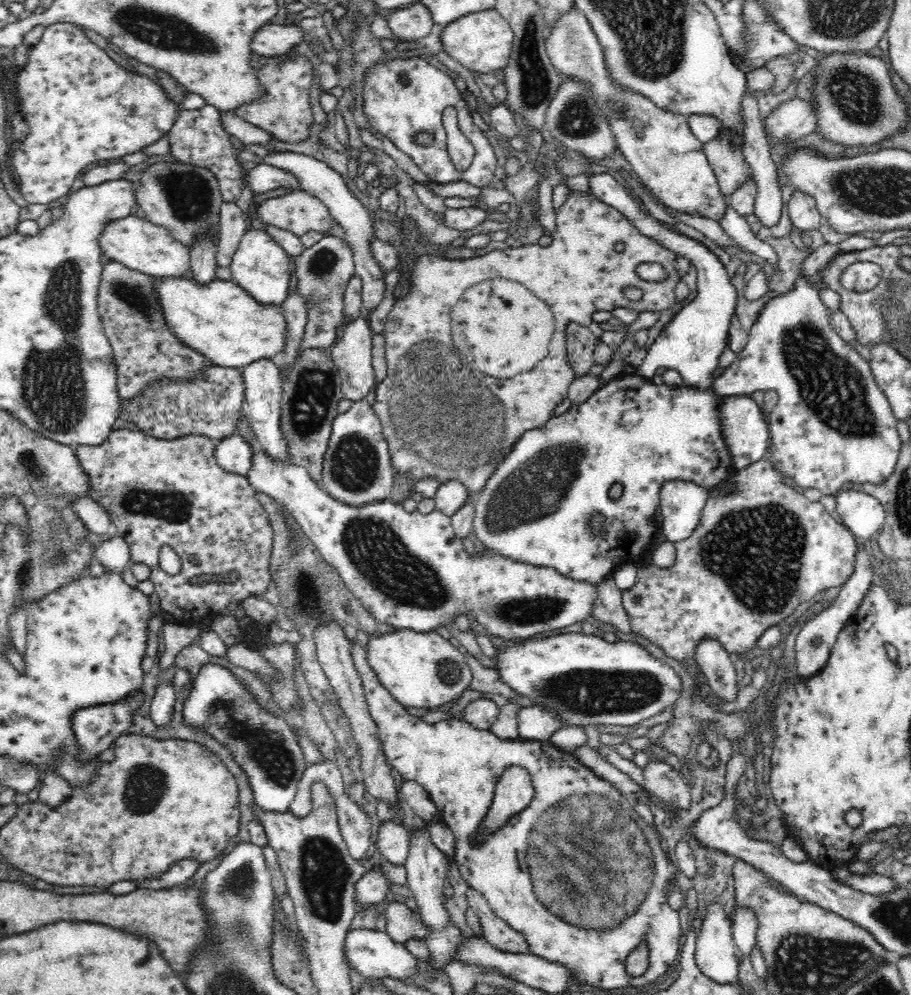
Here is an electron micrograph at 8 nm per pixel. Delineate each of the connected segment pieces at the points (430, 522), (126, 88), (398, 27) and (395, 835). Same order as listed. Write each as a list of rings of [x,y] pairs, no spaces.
[[[243,416],[235,434],[242,437],[253,450],[251,465],[245,474],[252,490],[269,494],[295,517],[302,532],[313,542],[321,556],[339,572],[353,597],[384,626],[391,626],[396,631],[410,629],[428,632],[446,625],[450,620],[454,621],[458,612],[468,612],[492,634],[512,638],[516,643],[540,632],[574,624],[590,615],[594,607],[596,591],[592,583],[574,582],[571,577],[556,572],[550,566],[514,561],[503,555],[500,558],[482,556],[482,560],[470,560],[466,558],[462,542],[454,533],[451,517],[446,513],[434,509],[429,514],[417,510],[414,514],[408,514],[402,506],[382,501],[368,506],[344,504],[312,480],[306,468],[296,466],[290,460],[269,458]]]
[[[72,23],[47,26],[42,40],[30,47],[26,68],[18,72],[18,93],[23,118],[30,126],[27,137],[18,149],[11,152],[11,166],[18,178],[18,189],[26,202],[45,204],[70,194],[74,178],[100,160],[119,159],[138,150],[171,130],[176,118],[176,104],[172,104],[160,86],[146,76],[128,74],[112,62],[104,50],[88,39],[82,27]]]
[[[417,3],[410,8],[402,7],[388,12],[386,20],[395,38],[402,42],[418,41],[424,38],[434,24],[430,13],[424,6]]]
[[[399,819],[388,820],[380,826],[377,840],[377,851],[390,864],[405,866],[409,856],[409,830]]]

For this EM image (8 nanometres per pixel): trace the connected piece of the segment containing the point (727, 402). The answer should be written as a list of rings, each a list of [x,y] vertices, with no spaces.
[[[719,395],[717,417],[724,445],[730,453],[736,470],[758,462],[766,454],[770,440],[767,413],[760,408],[751,395]]]

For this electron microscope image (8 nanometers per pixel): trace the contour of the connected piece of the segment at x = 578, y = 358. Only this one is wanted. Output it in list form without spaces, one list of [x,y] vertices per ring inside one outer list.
[[[571,323],[566,328],[567,359],[577,378],[587,376],[595,364],[593,357],[598,342],[594,334],[586,326]]]

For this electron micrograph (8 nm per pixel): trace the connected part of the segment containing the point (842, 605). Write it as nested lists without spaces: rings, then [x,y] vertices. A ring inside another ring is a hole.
[[[857,543],[856,570],[850,576],[850,580],[842,586],[837,599],[832,601],[824,611],[808,621],[796,637],[796,666],[794,671],[800,674],[800,677],[812,677],[820,673],[822,668],[826,666],[838,633],[842,630],[845,622],[852,619],[856,614],[856,610],[861,606],[862,599],[873,584],[873,573],[870,572],[869,566],[868,558],[862,553],[859,543]]]

